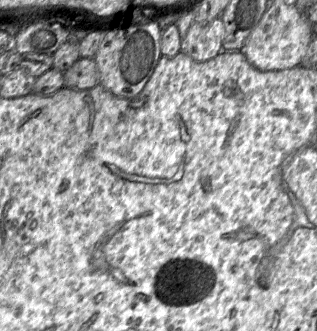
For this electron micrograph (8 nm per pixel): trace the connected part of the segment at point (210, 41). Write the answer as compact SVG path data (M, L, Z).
M220 17L208 25L193 23L181 41L181 52L197 62L205 62L222 51L224 25Z

